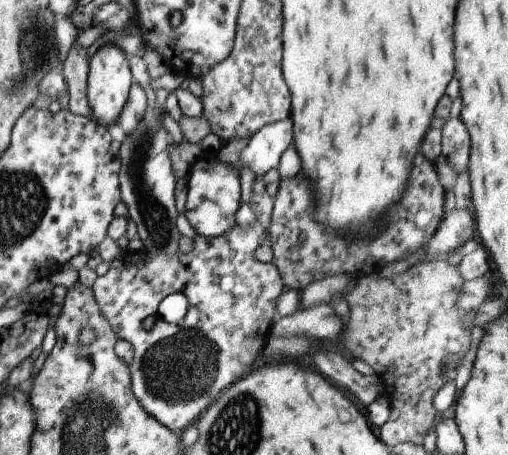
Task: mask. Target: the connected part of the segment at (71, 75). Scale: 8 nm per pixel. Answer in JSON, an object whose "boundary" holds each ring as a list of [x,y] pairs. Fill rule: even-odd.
{"boundary":[[[74,42],[63,64],[64,79],[68,82],[69,109],[72,114],[92,117],[87,100],[88,52],[87,48]]]}

